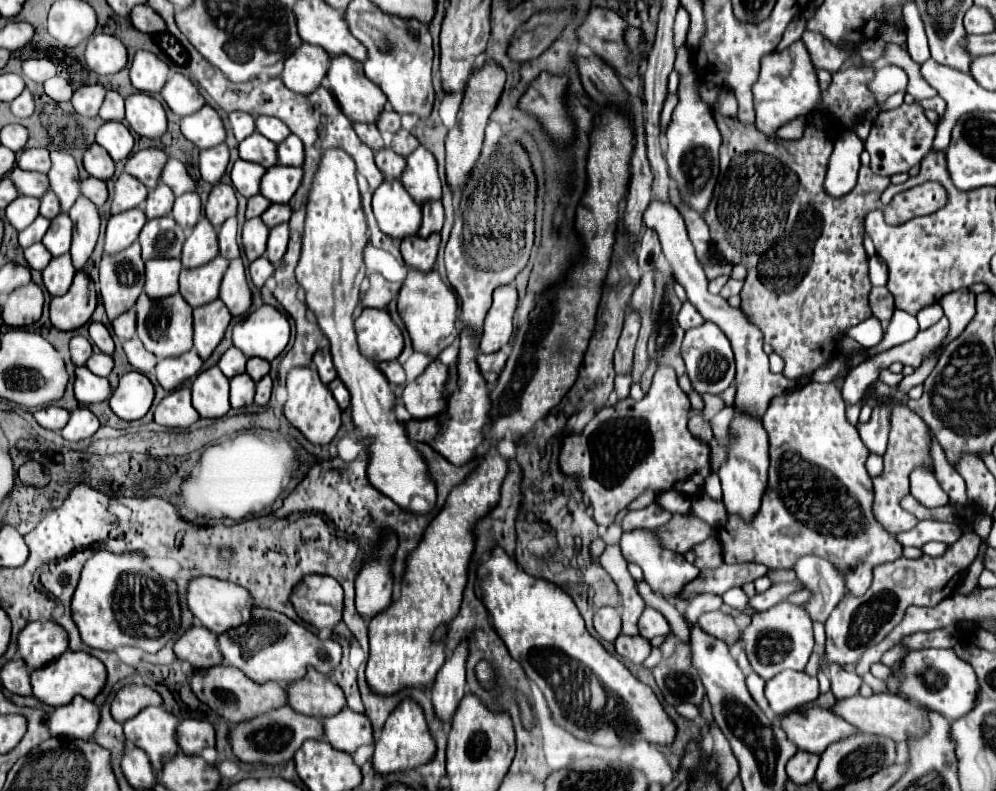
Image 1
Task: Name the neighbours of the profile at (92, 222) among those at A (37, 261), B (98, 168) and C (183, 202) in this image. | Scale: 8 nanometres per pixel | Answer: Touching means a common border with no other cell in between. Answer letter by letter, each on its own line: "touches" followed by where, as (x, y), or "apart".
A: apart
B: apart
C: apart

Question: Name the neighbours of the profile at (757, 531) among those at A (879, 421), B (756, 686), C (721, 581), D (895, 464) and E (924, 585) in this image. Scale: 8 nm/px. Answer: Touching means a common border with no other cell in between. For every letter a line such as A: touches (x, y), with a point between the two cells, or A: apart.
A: touches (862, 439)
B: apart
C: touches (748, 562)
D: touches (873, 512)
E: touches (873, 577)

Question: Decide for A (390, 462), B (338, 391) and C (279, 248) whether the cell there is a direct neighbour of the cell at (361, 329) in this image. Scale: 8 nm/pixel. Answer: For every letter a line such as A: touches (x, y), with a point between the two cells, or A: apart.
A: touches (358, 343)
B: apart
C: apart

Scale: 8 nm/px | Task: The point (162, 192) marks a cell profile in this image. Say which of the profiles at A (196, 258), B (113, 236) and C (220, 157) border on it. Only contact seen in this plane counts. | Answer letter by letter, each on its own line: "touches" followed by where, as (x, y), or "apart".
A: apart
B: touches (144, 213)
C: apart

